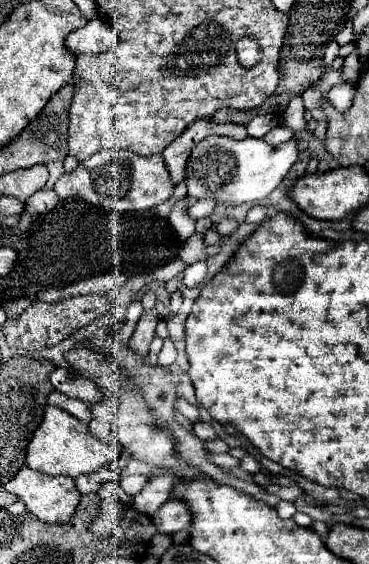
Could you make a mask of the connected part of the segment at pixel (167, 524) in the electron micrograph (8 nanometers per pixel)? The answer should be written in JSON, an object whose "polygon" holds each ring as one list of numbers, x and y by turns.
{"polygon":[[171,499,167,501,155,515,153,515,153,523,157,527,157,531,161,533,177,533,181,529,191,527,191,511,187,509,183,499]]}

